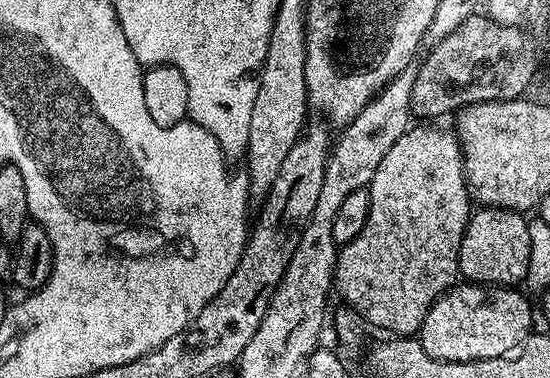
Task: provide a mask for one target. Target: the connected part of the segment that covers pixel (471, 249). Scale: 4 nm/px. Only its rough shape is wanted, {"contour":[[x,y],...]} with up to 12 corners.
{"contour":[[512,208],[472,211],[459,276],[488,286],[526,281],[529,220]]}

